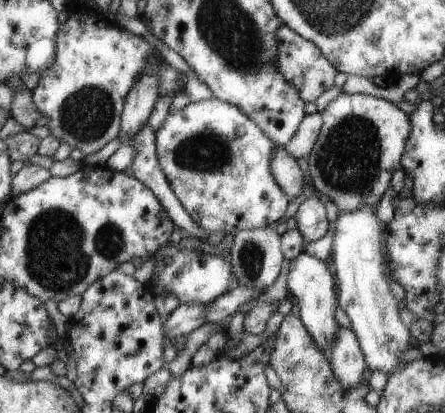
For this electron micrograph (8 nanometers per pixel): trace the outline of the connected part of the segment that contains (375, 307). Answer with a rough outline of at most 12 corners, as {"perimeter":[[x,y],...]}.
{"perimeter":[[375,206],[338,212],[338,306],[373,370],[398,371],[409,331],[389,293]]}

